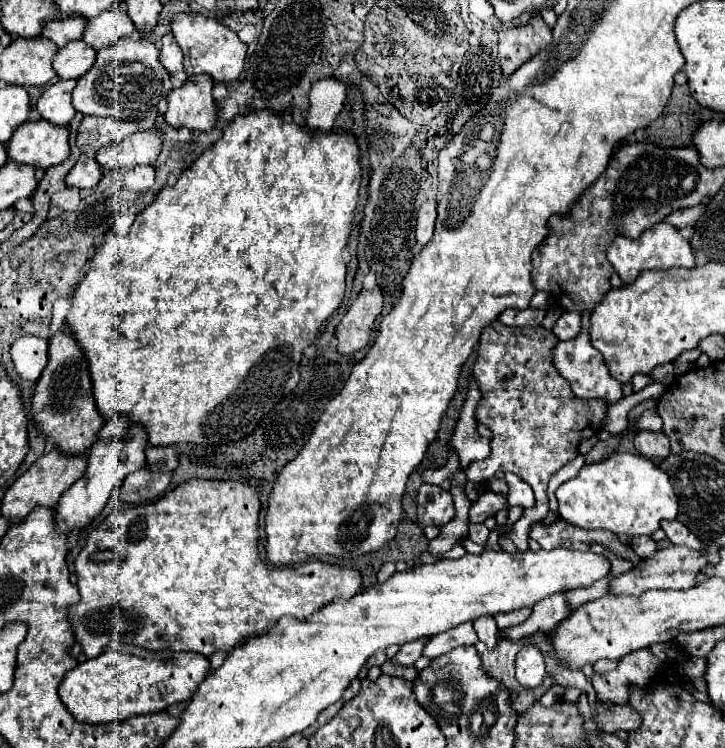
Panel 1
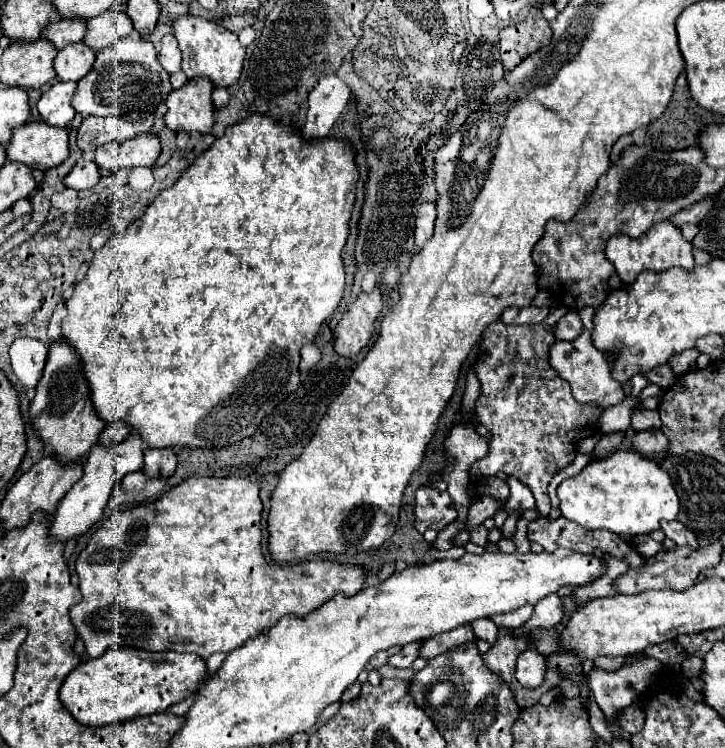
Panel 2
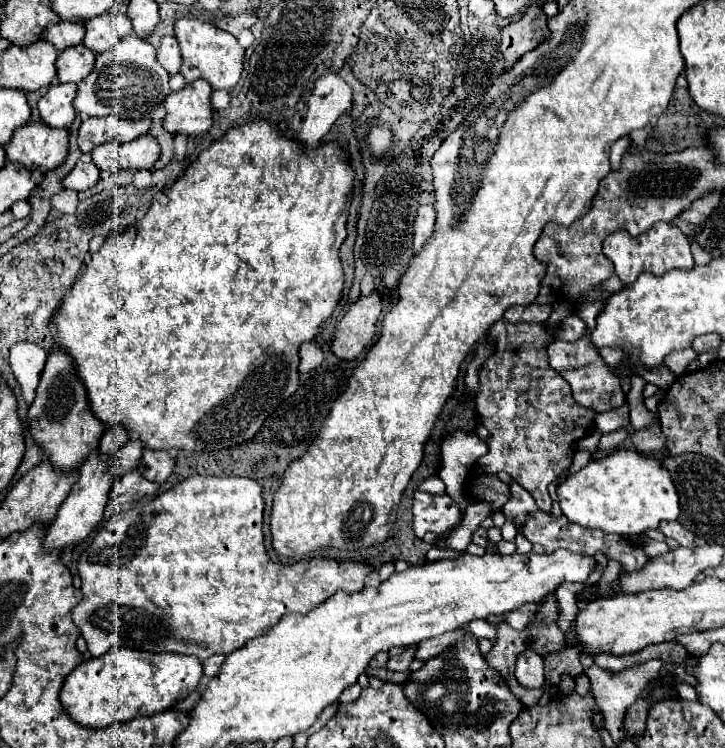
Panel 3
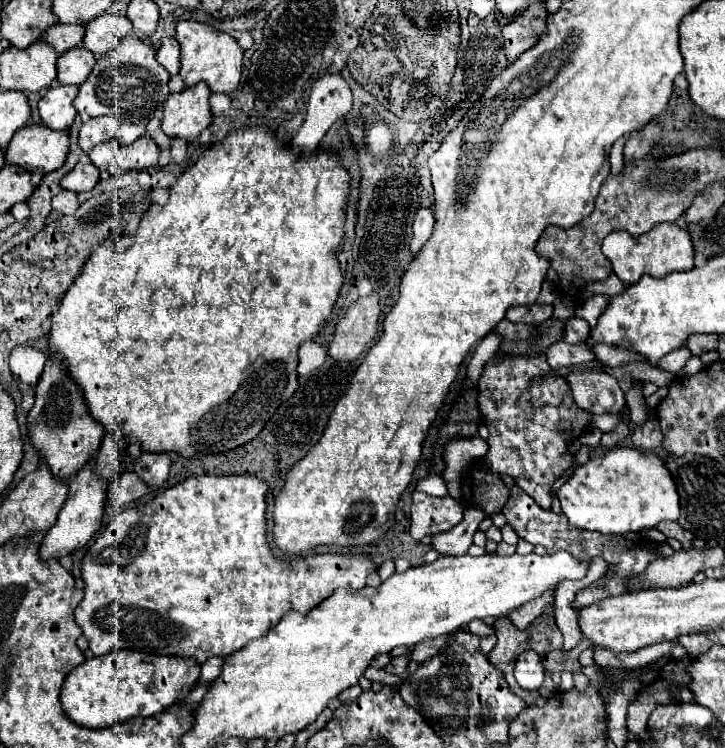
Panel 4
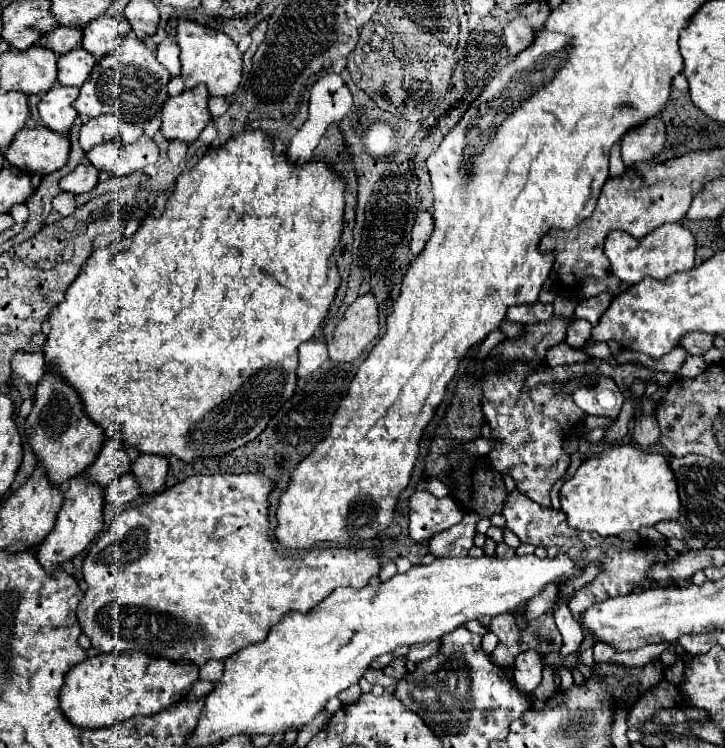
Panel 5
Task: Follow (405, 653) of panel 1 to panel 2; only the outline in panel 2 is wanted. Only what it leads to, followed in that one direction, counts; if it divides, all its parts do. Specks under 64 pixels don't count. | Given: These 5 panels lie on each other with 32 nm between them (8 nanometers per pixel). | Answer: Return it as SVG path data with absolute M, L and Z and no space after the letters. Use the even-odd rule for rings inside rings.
M414 642L414 644L406 644L398 654L390 656L388 664L394 668L410 668L412 662L418 658L418 650L420 650L422 642Z

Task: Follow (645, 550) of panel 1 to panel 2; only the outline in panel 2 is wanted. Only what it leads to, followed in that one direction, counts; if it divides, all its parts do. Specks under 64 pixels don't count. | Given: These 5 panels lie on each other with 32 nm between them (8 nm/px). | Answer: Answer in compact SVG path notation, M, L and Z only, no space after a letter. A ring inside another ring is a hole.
M638 535L633 539L633 543L644 558L650 558L666 550L662 543L653 540L649 535Z

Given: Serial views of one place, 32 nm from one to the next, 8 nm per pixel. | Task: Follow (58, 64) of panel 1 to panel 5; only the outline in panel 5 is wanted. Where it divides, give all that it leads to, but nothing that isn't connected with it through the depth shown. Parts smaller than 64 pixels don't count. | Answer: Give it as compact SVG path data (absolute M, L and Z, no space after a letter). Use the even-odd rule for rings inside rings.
M74 48L72 52L58 58L58 82L62 86L82 86L90 76L96 60L84 48Z

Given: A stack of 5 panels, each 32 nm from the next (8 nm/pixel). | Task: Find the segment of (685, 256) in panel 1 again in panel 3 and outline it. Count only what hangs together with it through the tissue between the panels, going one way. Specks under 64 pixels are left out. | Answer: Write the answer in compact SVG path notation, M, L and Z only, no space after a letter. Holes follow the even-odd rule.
M658 222L658 224L654 224L652 230L640 234L636 238L632 238L630 234L624 234L624 232L610 234L604 240L604 256L614 262L616 276L626 286L636 282L636 278L642 272L662 276L662 274L666 274L668 270L674 270L674 268L680 268L680 270L692 270L694 268L694 258L692 258L692 252L690 252L690 240L672 222Z

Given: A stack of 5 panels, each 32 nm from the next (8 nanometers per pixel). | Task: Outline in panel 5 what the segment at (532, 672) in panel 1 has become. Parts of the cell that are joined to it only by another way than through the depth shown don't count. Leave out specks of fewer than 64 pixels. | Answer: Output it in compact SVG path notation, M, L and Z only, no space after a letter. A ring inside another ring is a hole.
M528 650L516 656L514 682L522 692L534 692L542 680L542 658L536 650Z

